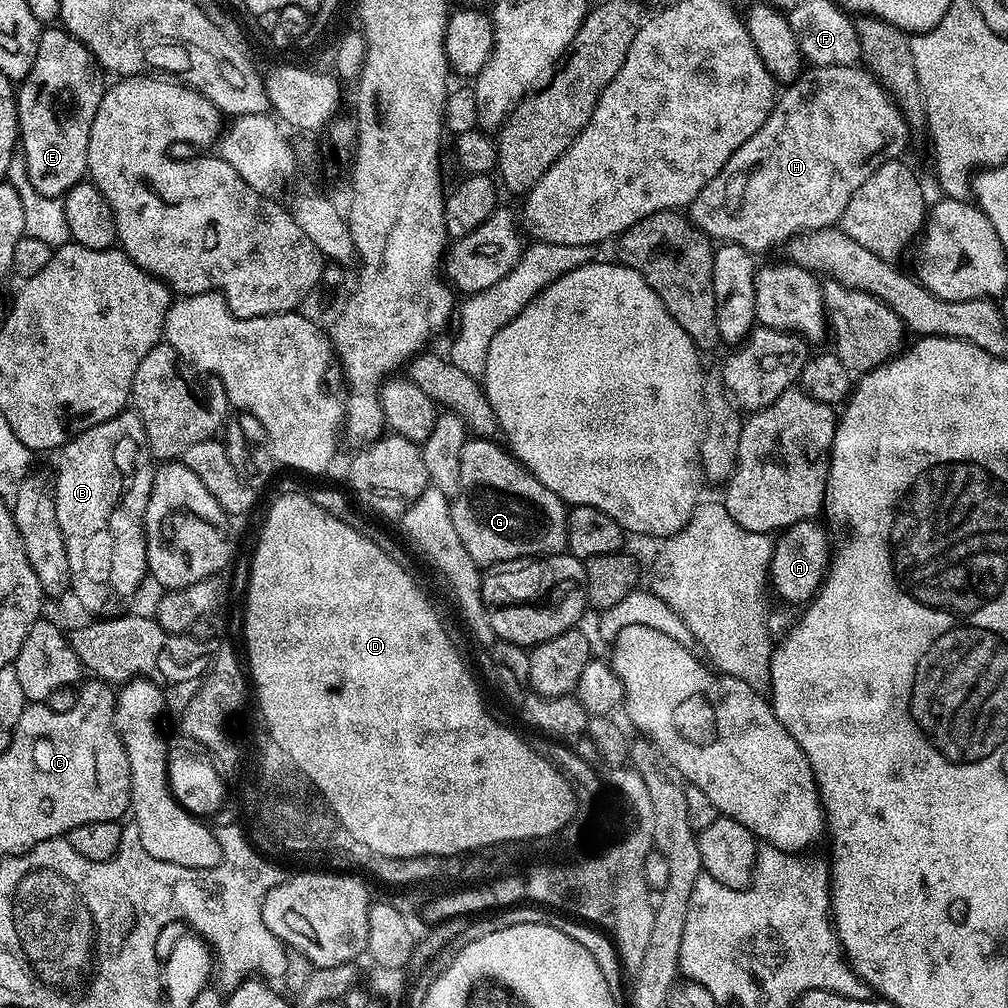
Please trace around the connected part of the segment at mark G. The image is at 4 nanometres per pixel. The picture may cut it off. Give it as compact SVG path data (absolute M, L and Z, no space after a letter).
M470 438L458 454L458 482L450 503L454 530L458 530L462 546L466 546L466 554L470 554L476 564L495 566L523 561L523 556L563 553L568 546L568 513L564 501L554 494L554 490L546 490L546 486L542 486L503 443L496 443L495 439Z

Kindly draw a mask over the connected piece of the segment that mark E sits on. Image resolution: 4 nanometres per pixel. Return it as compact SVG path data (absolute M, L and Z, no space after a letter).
M48 26L41 31L34 66L16 92L18 140L22 145L24 164L28 167L28 177L38 194L62 198L88 176L90 126L94 126L98 102L102 102L104 97L104 79L105 73L92 57L92 51L82 42L78 42L78 38L74 38L60 26Z

